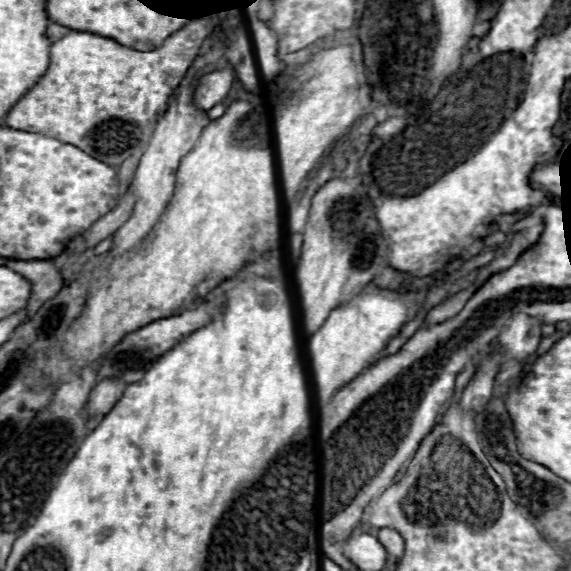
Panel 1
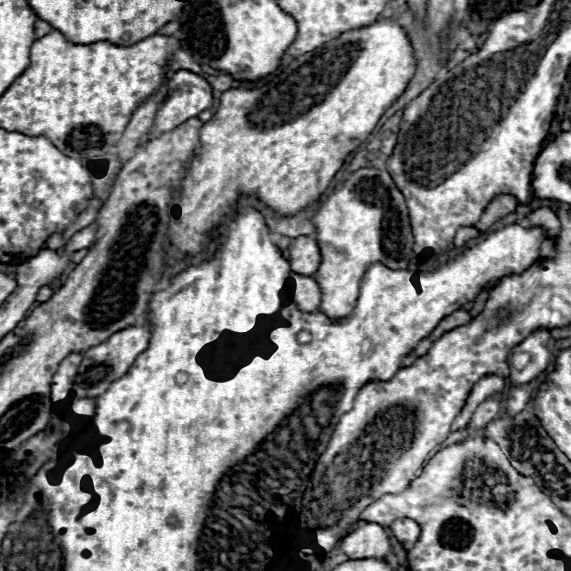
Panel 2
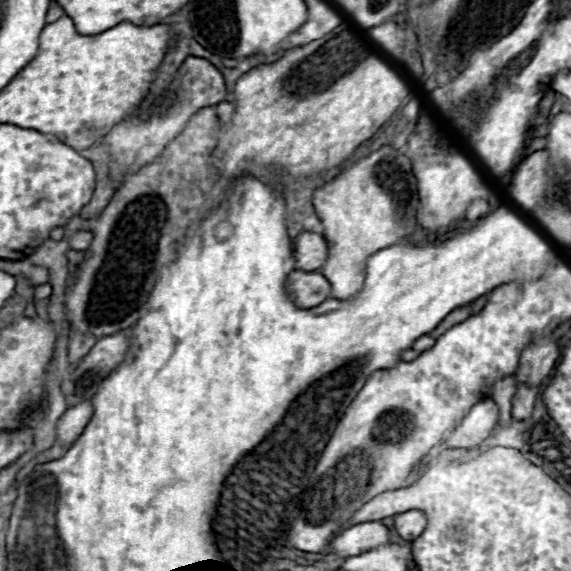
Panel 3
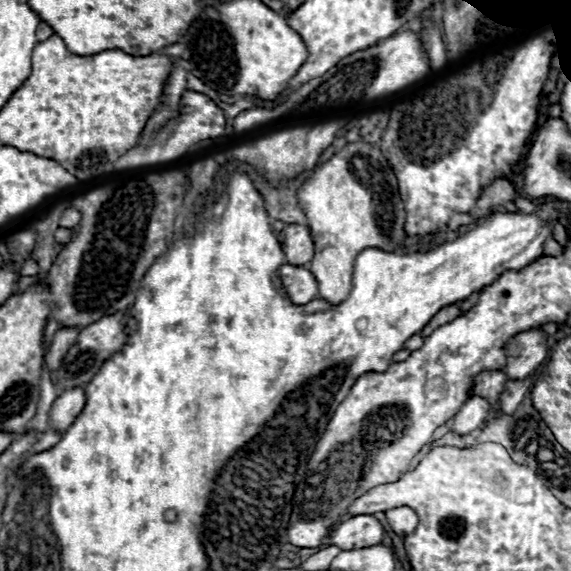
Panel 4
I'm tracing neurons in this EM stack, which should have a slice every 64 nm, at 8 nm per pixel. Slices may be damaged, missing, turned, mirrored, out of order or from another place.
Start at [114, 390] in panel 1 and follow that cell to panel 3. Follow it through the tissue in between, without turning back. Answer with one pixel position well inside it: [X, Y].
[75, 420]

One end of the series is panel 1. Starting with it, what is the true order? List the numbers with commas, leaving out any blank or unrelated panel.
1, 2, 4, 3

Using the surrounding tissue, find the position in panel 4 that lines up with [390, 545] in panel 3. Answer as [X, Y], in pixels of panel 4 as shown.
[382, 540]

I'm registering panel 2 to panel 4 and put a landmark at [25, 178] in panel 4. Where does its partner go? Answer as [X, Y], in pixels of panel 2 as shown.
[16, 157]

